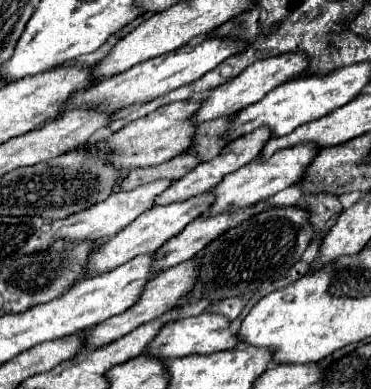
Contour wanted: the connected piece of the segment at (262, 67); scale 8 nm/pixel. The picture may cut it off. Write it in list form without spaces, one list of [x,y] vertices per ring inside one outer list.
[[[279,54],[279,56],[273,56],[273,58],[265,58],[265,60],[257,60],[255,64],[247,66],[245,72],[241,72],[237,78],[225,82],[223,86],[215,88],[213,92],[209,92],[205,96],[205,102],[201,106],[201,110],[195,114],[195,122],[207,122],[207,120],[215,120],[219,116],[229,116],[229,114],[235,114],[255,102],[259,102],[269,90],[297,78],[297,76],[303,76],[309,68],[309,60],[305,58],[305,54]]]

